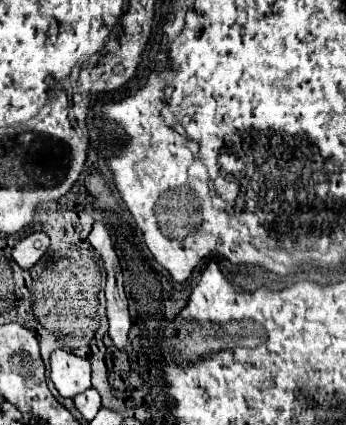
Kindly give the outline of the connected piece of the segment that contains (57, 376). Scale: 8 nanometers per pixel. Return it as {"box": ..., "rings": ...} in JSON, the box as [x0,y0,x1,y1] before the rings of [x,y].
{"box":[50,349,90,399],"rings":[[[58,349],[50,355],[50,379],[60,397],[74,399],[90,387],[90,363],[70,351]]]}

